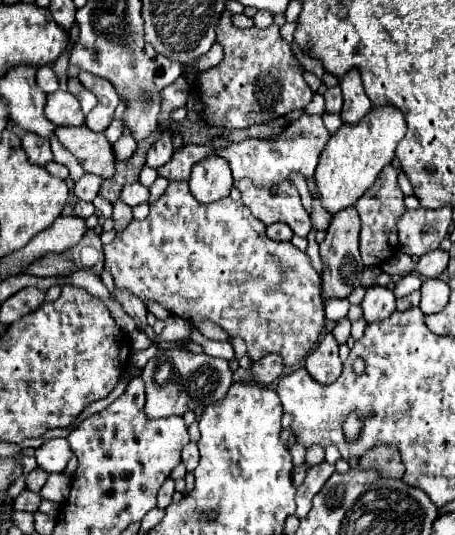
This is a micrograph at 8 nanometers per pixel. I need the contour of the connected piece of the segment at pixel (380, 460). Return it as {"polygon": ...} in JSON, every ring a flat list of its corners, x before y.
{"polygon":[[386,444,378,446,378,448,370,448,370,452,366,452,358,464,362,468,378,468,384,476,388,478,402,478,404,476,404,468,402,468,402,458,398,456,396,448,390,448]]}

